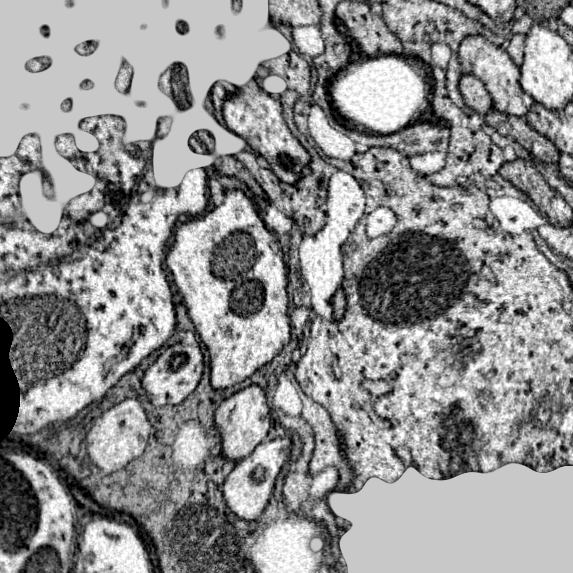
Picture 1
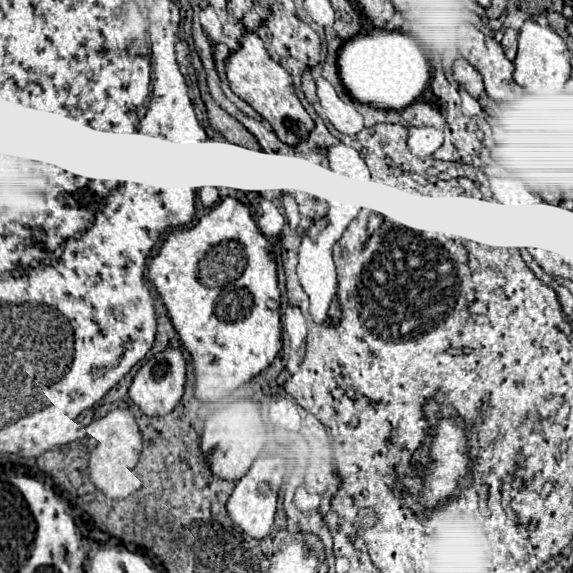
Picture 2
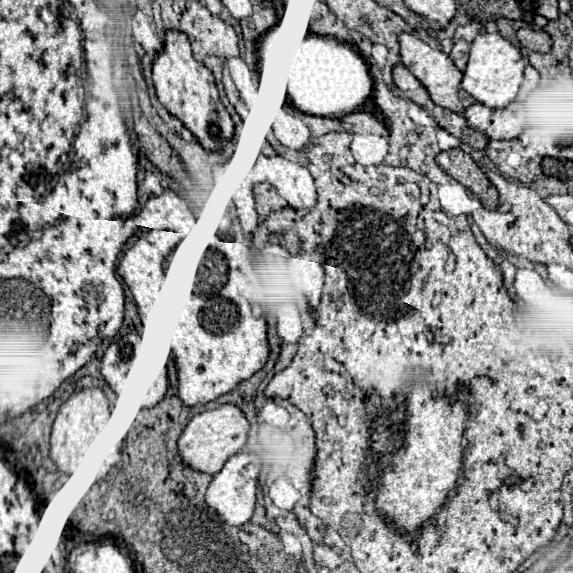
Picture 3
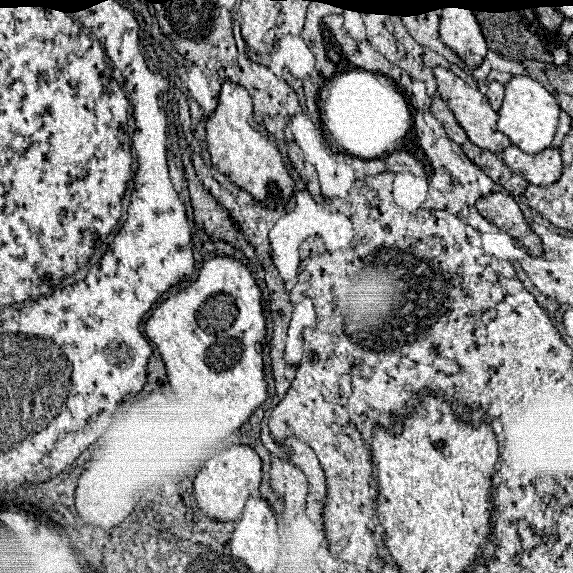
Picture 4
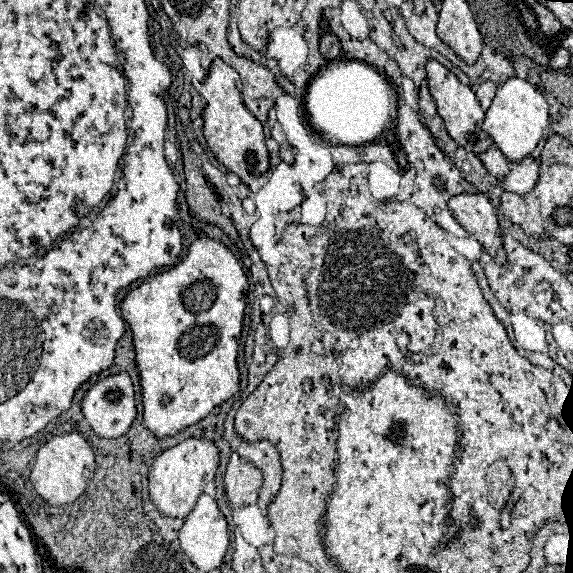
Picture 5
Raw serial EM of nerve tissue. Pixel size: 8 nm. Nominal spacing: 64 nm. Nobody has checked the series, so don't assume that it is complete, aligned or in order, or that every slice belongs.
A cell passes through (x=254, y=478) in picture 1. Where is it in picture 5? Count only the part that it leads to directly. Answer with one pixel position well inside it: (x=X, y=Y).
(x=205, y=538)

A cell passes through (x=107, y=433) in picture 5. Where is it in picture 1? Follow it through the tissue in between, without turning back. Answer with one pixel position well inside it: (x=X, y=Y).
(x=178, y=373)

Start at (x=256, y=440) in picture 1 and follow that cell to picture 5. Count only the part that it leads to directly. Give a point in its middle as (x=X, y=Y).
(x=177, y=478)

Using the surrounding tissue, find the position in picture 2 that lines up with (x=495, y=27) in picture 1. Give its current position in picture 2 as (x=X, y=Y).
(x=491, y=18)

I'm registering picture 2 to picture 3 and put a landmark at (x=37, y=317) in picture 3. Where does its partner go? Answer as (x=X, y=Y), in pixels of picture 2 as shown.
(x=59, y=348)

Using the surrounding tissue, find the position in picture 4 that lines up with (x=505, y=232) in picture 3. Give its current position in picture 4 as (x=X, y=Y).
(x=557, y=279)

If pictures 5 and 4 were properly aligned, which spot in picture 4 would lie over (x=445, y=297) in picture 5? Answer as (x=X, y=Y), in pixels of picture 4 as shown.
(x=481, y=295)

